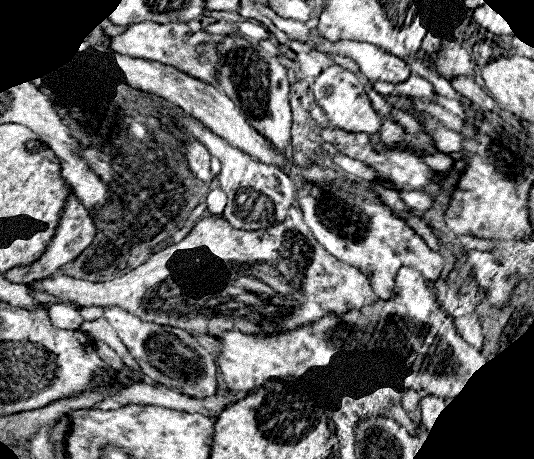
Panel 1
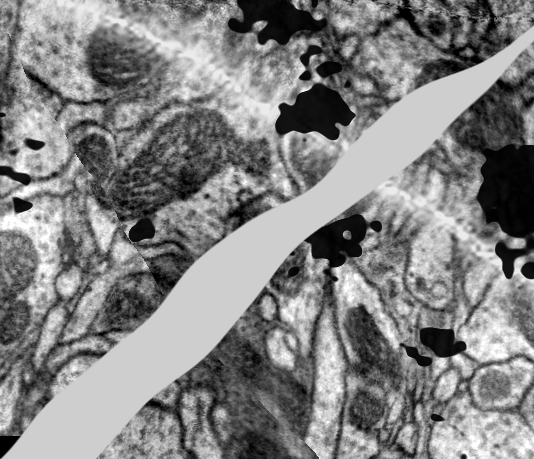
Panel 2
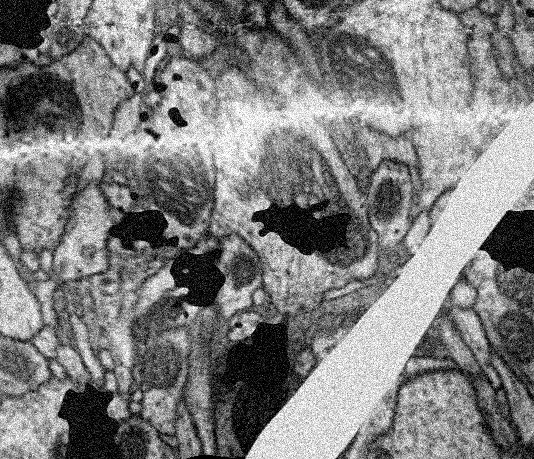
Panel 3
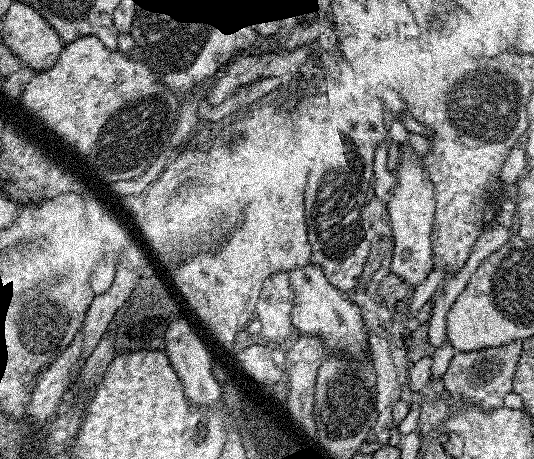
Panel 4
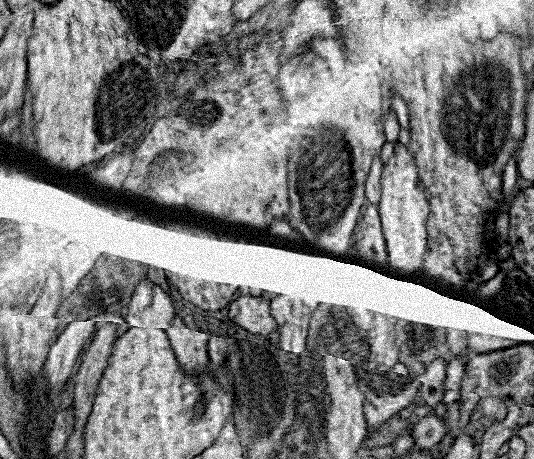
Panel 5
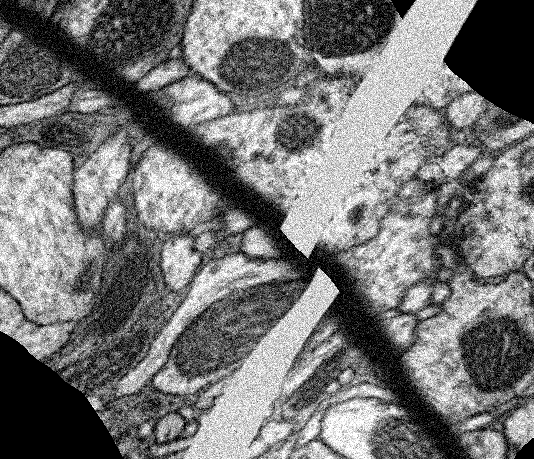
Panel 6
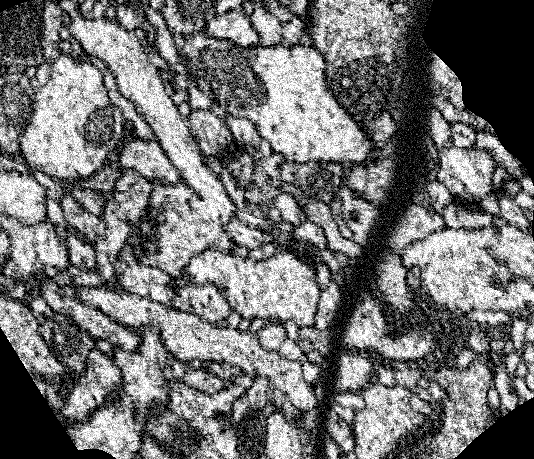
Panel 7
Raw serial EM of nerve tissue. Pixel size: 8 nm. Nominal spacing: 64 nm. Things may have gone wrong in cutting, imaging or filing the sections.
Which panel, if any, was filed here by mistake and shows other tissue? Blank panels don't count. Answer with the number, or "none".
7

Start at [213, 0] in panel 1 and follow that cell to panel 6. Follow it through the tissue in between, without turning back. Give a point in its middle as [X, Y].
[167, 429]

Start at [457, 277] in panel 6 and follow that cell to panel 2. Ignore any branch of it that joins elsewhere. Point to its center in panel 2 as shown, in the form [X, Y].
[478, 126]

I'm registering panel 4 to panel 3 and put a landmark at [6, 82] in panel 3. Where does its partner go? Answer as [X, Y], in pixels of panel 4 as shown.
[519, 77]

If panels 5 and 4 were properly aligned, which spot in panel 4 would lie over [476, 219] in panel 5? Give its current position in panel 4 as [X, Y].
[485, 194]

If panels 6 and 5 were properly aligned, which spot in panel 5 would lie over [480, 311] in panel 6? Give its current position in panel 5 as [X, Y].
[437, 99]

